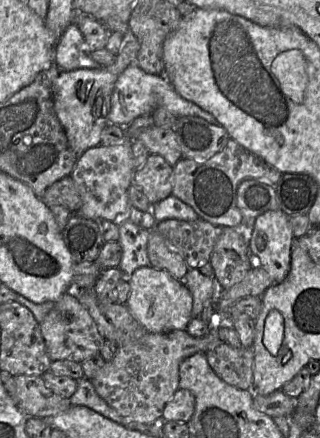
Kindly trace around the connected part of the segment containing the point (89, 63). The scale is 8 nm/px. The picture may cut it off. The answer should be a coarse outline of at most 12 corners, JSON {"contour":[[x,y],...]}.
{"contour":[[71,24],[58,40],[60,72],[100,68],[79,28]]}

